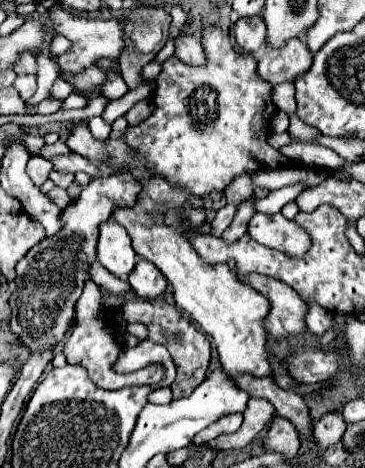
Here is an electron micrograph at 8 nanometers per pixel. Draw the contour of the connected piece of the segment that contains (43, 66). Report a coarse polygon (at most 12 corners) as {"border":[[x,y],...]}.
{"border":[[37,54],[39,92],[27,104],[45,100],[59,68],[49,56]]}

